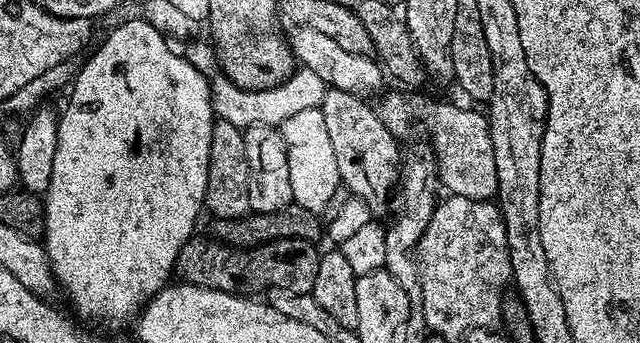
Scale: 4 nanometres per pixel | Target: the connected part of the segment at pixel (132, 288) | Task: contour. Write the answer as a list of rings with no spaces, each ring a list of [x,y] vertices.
[[[136,16],[127,22],[123,22],[119,25],[112,27],[110,34],[106,36],[105,43],[94,52],[93,55],[86,57],[82,64],[81,70],[78,72],[78,76],[74,79],[71,89],[68,91],[69,103],[65,106],[65,111],[60,111],[57,120],[57,147],[55,148],[55,168],[51,168],[51,184],[48,190],[43,195],[43,201],[45,203],[45,237],[43,239],[43,245],[45,248],[45,255],[49,257],[49,266],[53,269],[53,277],[56,285],[65,289],[65,294],[69,297],[71,305],[77,309],[77,314],[81,318],[90,318],[93,322],[125,322],[128,320],[136,319],[137,315],[141,313],[146,302],[150,298],[156,296],[160,290],[164,290],[166,286],[170,285],[171,279],[175,274],[175,267],[177,264],[177,257],[179,252],[183,248],[183,244],[187,244],[189,238],[194,237],[195,231],[193,230],[197,226],[197,217],[203,214],[205,210],[205,193],[207,192],[207,168],[209,167],[209,161],[211,160],[211,132],[213,131],[213,124],[215,121],[215,115],[212,106],[212,92],[210,90],[210,79],[205,77],[197,68],[193,67],[184,56],[180,53],[177,54],[173,50],[169,50],[169,46],[165,43],[165,38],[152,26],[149,22],[144,22],[141,16]]]

